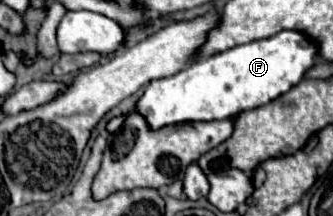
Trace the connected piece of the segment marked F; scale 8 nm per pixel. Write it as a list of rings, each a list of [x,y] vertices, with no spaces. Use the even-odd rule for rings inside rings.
[[[281,31],[269,39],[237,45],[207,59],[186,65],[179,73],[155,79],[131,113],[145,117],[151,131],[185,121],[215,121],[237,117],[243,111],[261,107],[297,85],[313,65],[317,47],[299,31]]]

